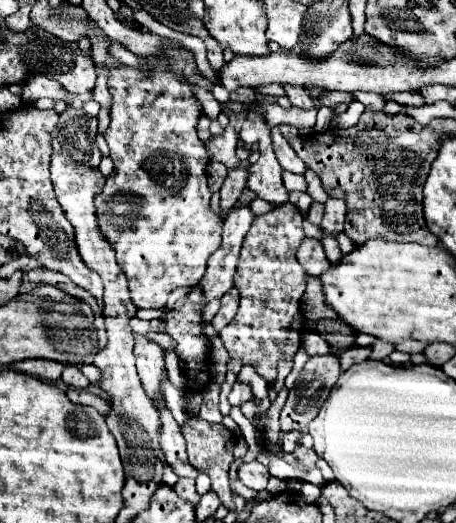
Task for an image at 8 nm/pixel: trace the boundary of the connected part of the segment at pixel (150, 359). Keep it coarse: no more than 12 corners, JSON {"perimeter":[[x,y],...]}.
{"perimeter":[[137,336],[133,354],[147,396],[155,402],[167,376],[163,348]]}

